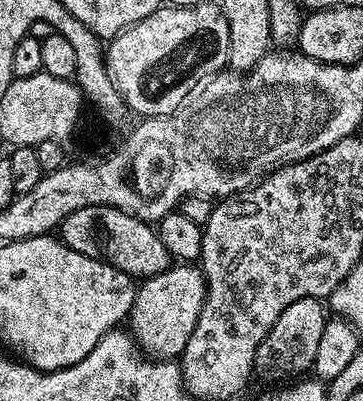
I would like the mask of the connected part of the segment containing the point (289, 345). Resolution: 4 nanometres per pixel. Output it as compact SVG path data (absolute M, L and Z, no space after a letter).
M307 297L290 303L290 307L286 307L286 311L278 315L278 323L270 327L266 339L262 339L258 347L255 376L264 381L276 381L272 383L284 383L307 374L304 372L312 369L314 355L318 352L318 342L322 339L326 320L324 309L326 313L325 302L319 297Z

